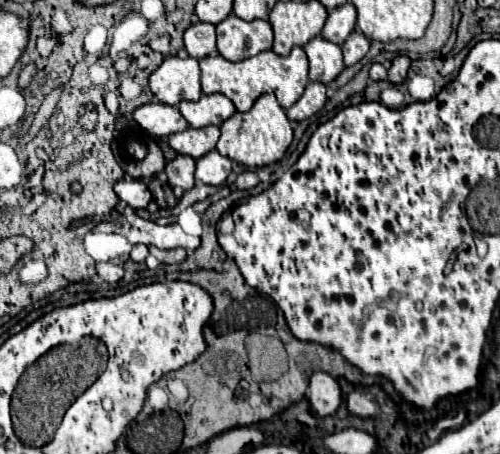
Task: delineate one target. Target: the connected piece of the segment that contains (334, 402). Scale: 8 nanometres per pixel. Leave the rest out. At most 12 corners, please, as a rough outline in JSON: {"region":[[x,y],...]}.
{"region":[[315,372],[309,402],[319,416],[341,404],[341,388],[327,372]]}

